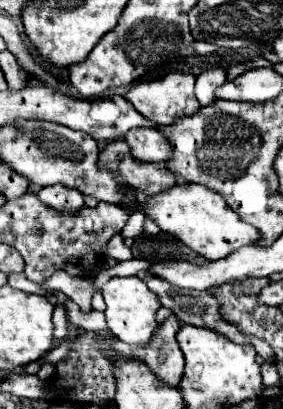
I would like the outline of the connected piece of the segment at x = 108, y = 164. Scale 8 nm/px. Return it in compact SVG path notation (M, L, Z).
M118 138L110 144L106 144L106 148L100 152L100 166L112 170L118 178L120 178L120 174L118 174L118 156L120 154L128 154L128 148L124 146L124 138Z

